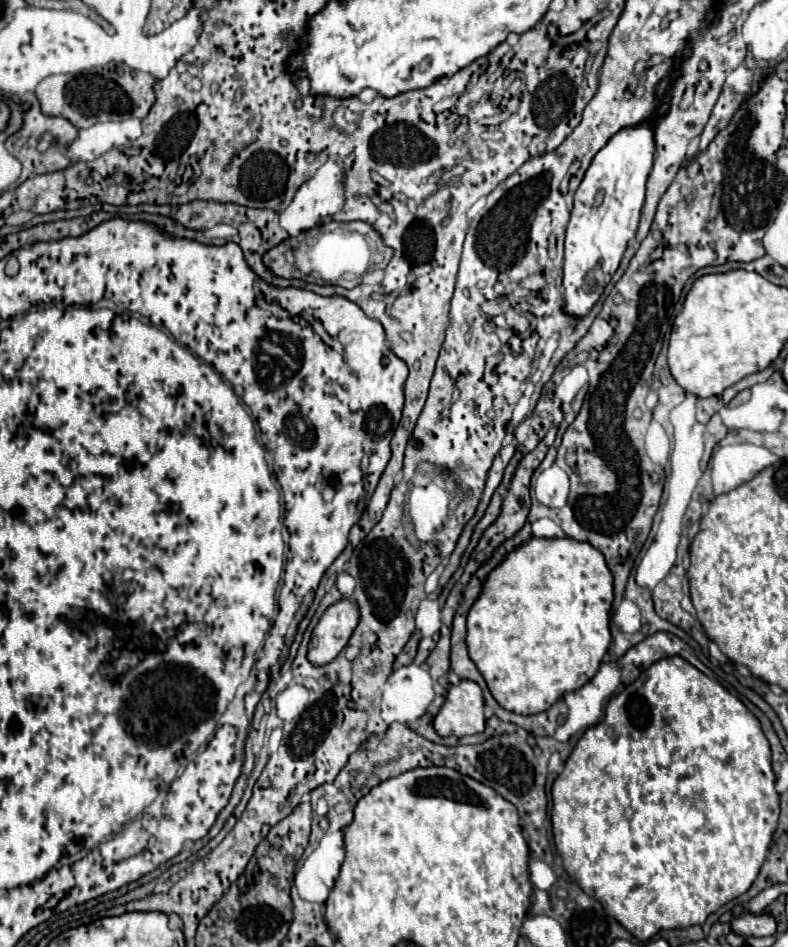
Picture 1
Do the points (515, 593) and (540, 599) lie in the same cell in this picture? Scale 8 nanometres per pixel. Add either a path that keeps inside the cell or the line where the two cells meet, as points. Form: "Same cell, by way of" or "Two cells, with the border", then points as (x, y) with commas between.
Same cell, by way of (530, 594)

